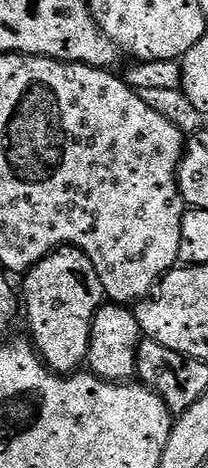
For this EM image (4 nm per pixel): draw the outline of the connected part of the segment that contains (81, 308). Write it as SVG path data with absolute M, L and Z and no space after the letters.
M56 249L23 274L22 309L28 312L30 340L44 364L54 373L71 375L87 362L90 327L94 315L105 304L102 279L81 249Z

